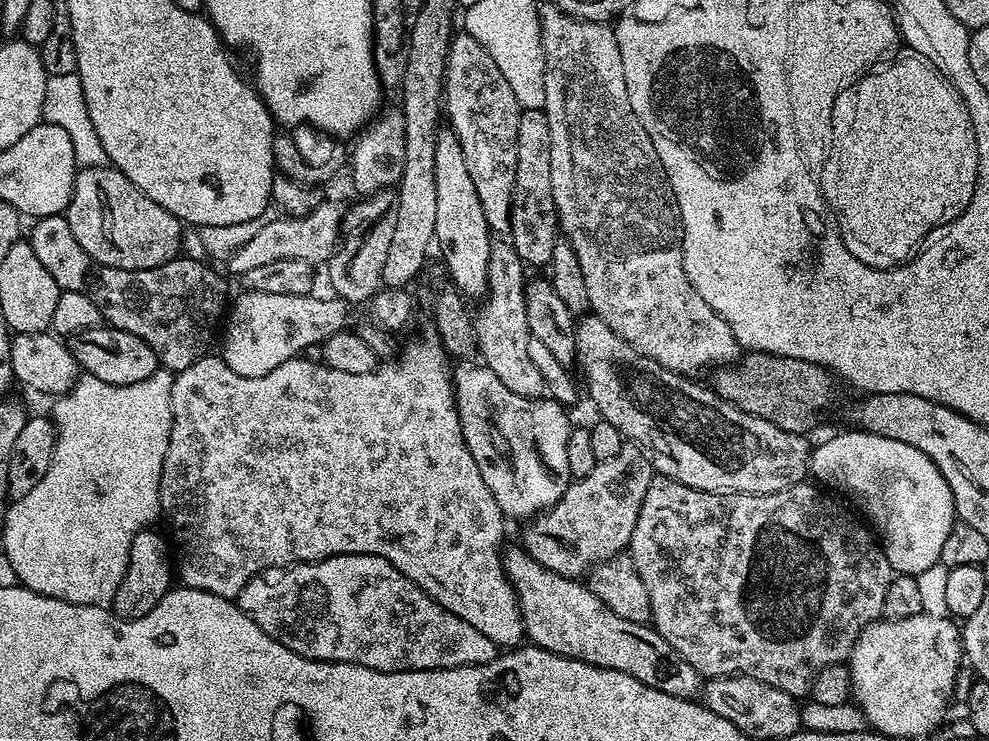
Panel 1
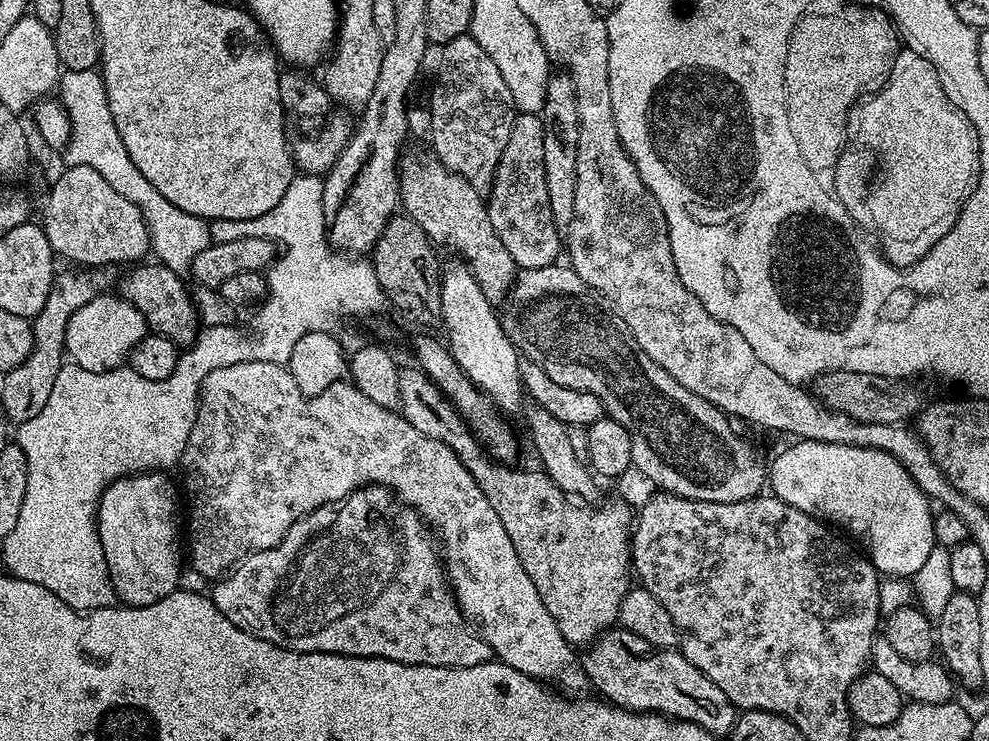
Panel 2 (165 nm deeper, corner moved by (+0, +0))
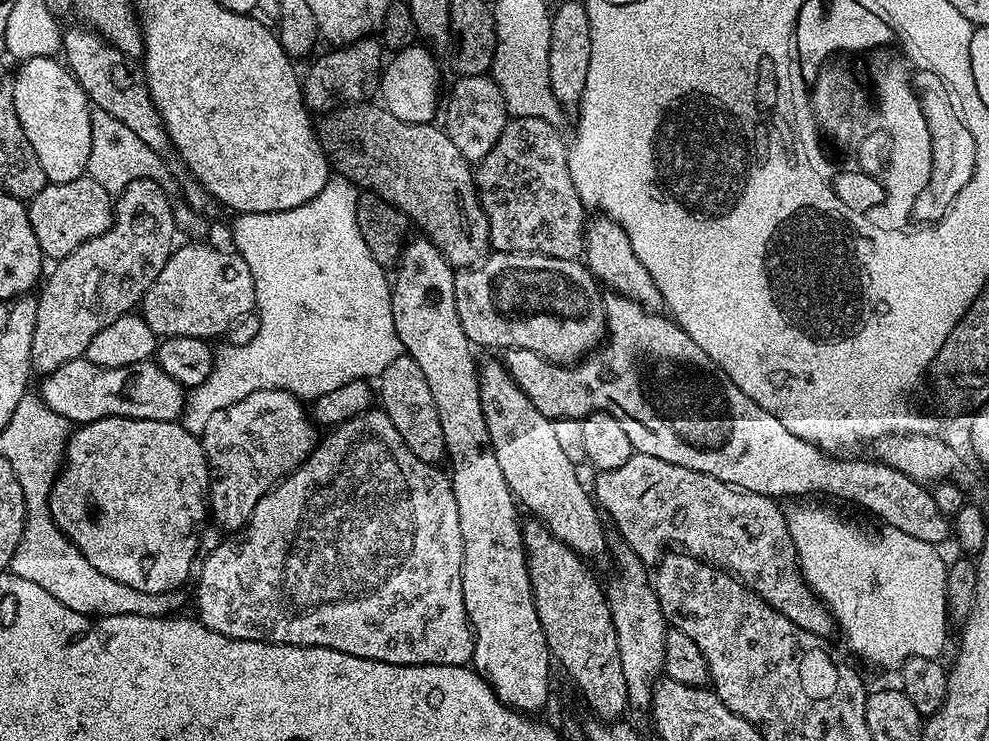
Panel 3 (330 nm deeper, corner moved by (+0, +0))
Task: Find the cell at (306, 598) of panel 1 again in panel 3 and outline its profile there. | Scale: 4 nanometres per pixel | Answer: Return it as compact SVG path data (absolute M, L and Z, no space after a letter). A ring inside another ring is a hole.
M373 406L368 411L358 414L354 418L350 418L346 422L335 425L331 429L332 432L328 437L321 439L316 445L316 449L304 459L304 463L284 477L280 483L276 484L264 497L258 502L258 506L254 506L254 514L248 523L244 525L242 531L235 538L224 538L220 545L209 554L204 560L204 565L199 565L196 580L196 608L200 623L205 624L210 630L214 630L218 634L226 634L235 640L261 640L267 644L297 644L303 648L329 648L330 650L338 650L342 654L354 654L358 658L370 658L378 662L386 662L387 664L441 664L442 666L458 666L459 664L467 665L474 654L474 633L472 632L472 624L468 620L466 614L466 602L462 598L462 558L464 551L462 550L462 530L458 526L458 502L454 502L454 490L452 489L451 479L447 475L444 476L441 470L435 464L427 464L422 462L410 450L410 446L406 446L406 442L402 438L402 434L398 434L398 430L394 430L394 422L390 422L390 418L379 407Z

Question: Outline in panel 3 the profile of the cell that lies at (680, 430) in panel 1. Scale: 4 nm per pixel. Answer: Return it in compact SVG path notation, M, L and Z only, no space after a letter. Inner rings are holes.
M493 251L479 264L456 272L454 298L462 330L466 330L466 338L479 347L481 344L484 348L500 348L499 350L534 350L534 354L546 358L552 364L571 366L597 351L606 340L608 314L604 296L596 277L580 260Z

